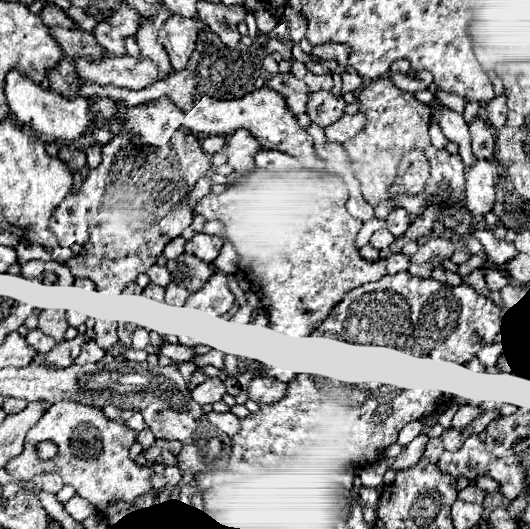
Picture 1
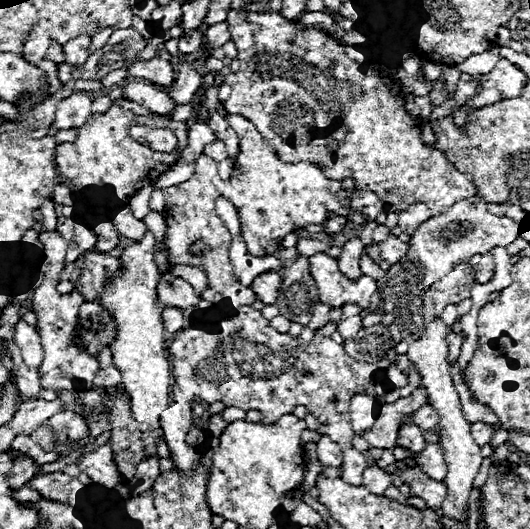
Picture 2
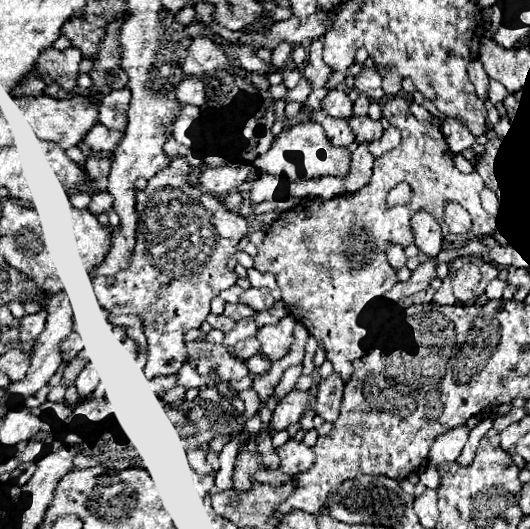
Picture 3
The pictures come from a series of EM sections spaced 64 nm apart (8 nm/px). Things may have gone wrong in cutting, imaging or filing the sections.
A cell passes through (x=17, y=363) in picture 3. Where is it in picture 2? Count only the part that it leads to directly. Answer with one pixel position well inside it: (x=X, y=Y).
(x=377, y=478)

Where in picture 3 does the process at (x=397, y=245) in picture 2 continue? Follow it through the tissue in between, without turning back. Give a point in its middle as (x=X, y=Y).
(x=290, y=411)

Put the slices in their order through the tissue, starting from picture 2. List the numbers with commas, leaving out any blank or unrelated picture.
2, 1, 3

